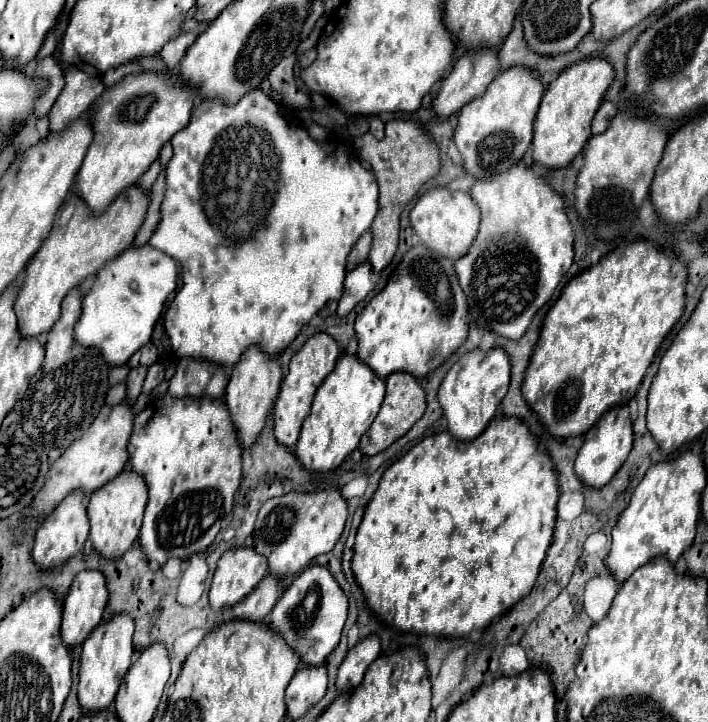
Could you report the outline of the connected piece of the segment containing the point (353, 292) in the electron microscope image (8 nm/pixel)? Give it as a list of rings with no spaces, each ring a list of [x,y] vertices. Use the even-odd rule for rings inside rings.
[[[363,262],[353,272],[345,276],[343,284],[343,296],[337,306],[337,316],[347,316],[361,300],[367,298],[367,294],[373,290],[371,282],[371,264]]]

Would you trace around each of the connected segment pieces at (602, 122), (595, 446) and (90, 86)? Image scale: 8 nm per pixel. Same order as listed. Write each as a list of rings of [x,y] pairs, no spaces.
[[[603,100],[603,104],[599,106],[599,110],[597,110],[595,118],[593,118],[593,124],[591,124],[593,134],[601,134],[609,126],[609,122],[615,118],[615,114],[617,114],[615,104],[609,102],[609,100]]]
[[[619,406],[607,412],[607,416],[603,414],[597,424],[585,434],[585,442],[577,454],[575,460],[575,474],[577,478],[593,488],[603,488],[613,476],[615,472],[621,468],[621,464],[625,462],[625,458],[631,452],[631,442],[633,442],[633,428],[629,422],[629,408],[627,406]]]
[[[63,68],[65,88],[49,110],[49,128],[51,132],[63,132],[73,120],[81,118],[93,100],[101,96],[105,84],[99,76],[89,76],[79,68]]]

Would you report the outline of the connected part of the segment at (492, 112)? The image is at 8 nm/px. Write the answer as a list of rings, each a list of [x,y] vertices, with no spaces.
[[[515,66],[501,72],[487,88],[483,96],[471,100],[459,112],[459,124],[453,134],[453,142],[457,144],[463,156],[463,168],[475,180],[489,180],[499,172],[505,172],[513,164],[517,164],[533,138],[533,120],[537,114],[537,106],[543,96],[543,86],[535,72]]]

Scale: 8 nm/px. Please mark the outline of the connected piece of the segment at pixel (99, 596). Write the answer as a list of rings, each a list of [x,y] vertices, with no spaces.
[[[85,570],[75,576],[63,606],[61,640],[67,648],[79,646],[93,632],[107,604],[105,576],[99,570]]]

